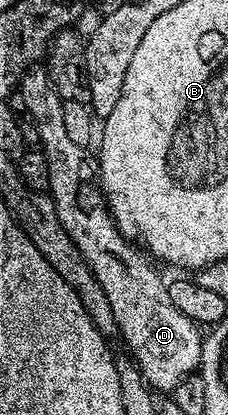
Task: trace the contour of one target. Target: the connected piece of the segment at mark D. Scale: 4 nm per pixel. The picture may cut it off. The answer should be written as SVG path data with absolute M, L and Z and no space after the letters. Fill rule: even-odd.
M46 67L28 68L19 82L17 96L23 99L35 123L35 132L39 135L38 147L47 160L47 192L57 206L61 226L65 226L69 238L73 238L77 250L81 250L85 262L105 290L118 335L123 335L127 343L126 351L156 393L174 393L175 387L202 365L204 337L199 336L200 325L185 318L185 314L173 306L169 299L168 281L159 277L156 261L142 247L134 248L119 233L122 232L120 225L105 207L97 188L95 193L90 180L94 181L97 176L96 161L86 147L68 137L62 114L64 99L51 84L51 75Z

